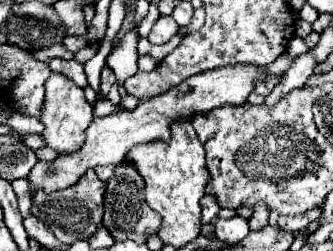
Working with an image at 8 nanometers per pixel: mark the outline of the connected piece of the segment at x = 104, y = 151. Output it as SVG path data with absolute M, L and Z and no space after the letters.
M288 52L278 56L278 60L274 60L272 64L234 64L234 66L222 66L222 68L214 68L196 76L190 76L188 80L180 82L178 86L174 86L172 90L168 90L166 94L148 98L146 102L140 102L134 110L120 110L116 114L110 116L102 116L102 118L94 118L92 124L86 128L86 142L78 152L72 154L62 154L58 156L52 164L50 162L38 162L30 174L28 174L28 182L30 182L30 192L34 194L36 190L44 190L44 192L54 192L54 190L64 190L72 184L76 184L80 180L80 176L96 166L106 166L106 164L118 164L122 160L122 156L126 156L126 152L130 148L134 148L136 144L142 142L154 142L154 140L170 140L170 128L174 122L178 120L192 120L194 114L198 116L198 112L210 112L214 108L220 106L242 106L250 92L254 90L256 82L264 80L266 76L282 76L288 72L290 64L294 64L296 56L290 56Z

